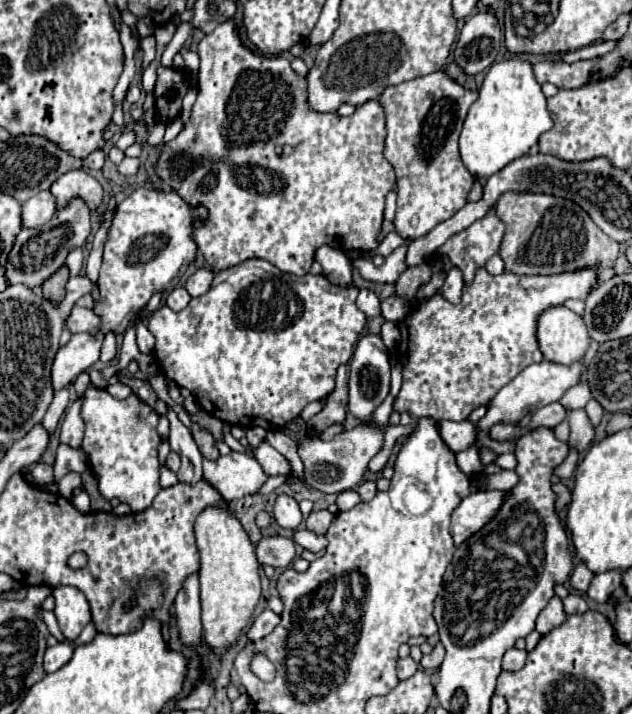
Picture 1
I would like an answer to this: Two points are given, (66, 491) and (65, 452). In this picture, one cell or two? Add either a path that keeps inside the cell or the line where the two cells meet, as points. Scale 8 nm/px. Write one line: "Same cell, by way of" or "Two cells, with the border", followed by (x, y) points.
Two cells, with the border (55, 481), (61, 480), (66, 474), (68, 474), (68, 472), (77, 472), (81, 475)

